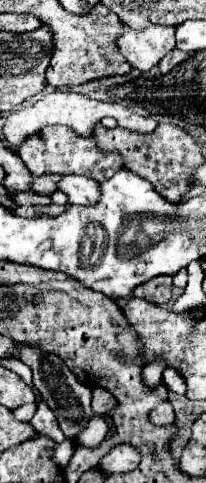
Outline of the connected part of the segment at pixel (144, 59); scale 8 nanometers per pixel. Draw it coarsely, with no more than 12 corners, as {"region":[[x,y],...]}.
{"region":[[123,23],[117,47],[131,67],[149,71],[175,47],[173,25],[135,31]]}

